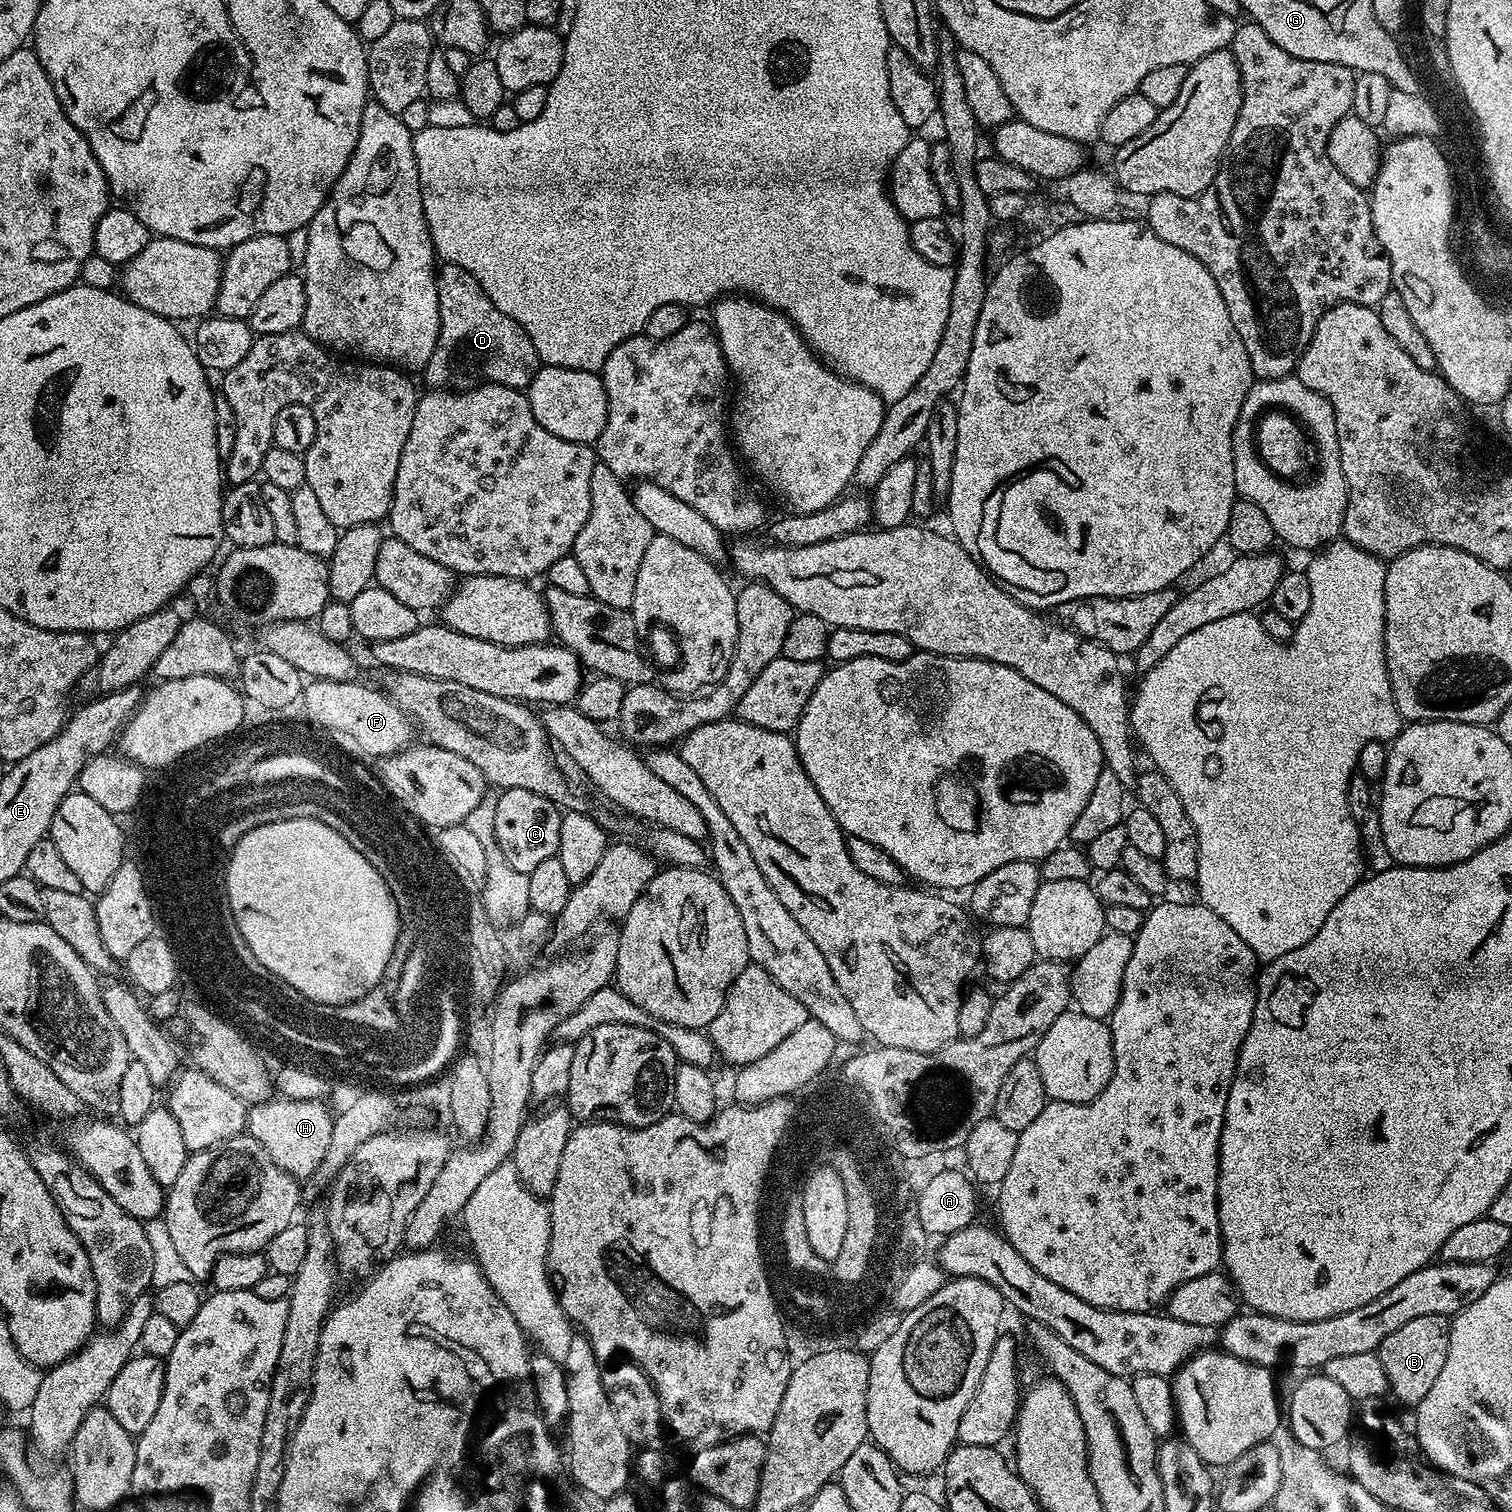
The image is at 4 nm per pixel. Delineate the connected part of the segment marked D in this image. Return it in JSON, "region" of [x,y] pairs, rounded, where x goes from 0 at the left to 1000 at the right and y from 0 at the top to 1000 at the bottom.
{"region":[[[292,174],[288,181],[290,192],[290,229],[284,234],[284,239],[279,245],[279,249],[286,258],[306,258],[313,253],[331,254],[349,257],[354,244],[358,243],[357,235],[351,226],[351,221],[340,213],[337,208],[332,208],[319,192],[316,184],[306,176]]]}

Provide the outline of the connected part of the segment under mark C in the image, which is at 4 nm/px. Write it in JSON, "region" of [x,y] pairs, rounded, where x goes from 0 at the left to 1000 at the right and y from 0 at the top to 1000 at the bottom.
{"region":[[[334,521],[327,527],[328,535],[327,536],[327,552],[329,562],[332,562],[332,567],[340,573],[340,575],[351,577],[361,567],[366,567],[369,562],[369,549],[370,548],[371,535],[365,529],[358,525],[353,525],[353,522],[343,522]]]}

